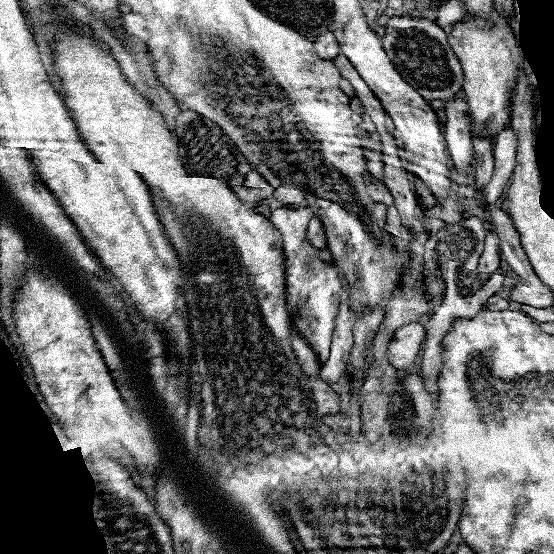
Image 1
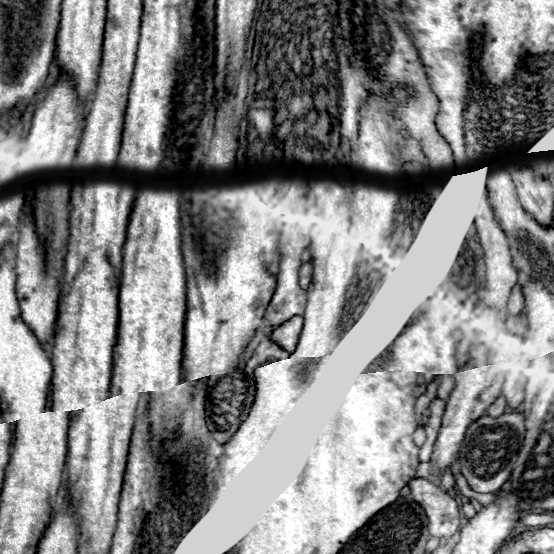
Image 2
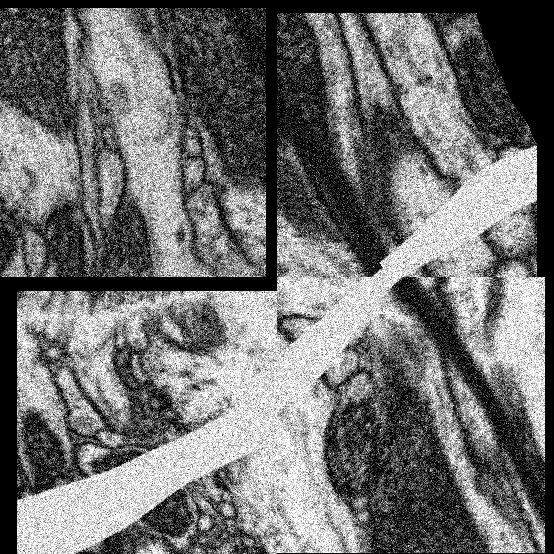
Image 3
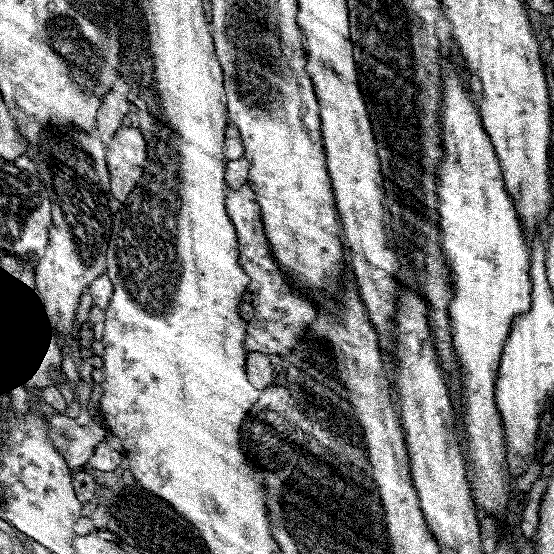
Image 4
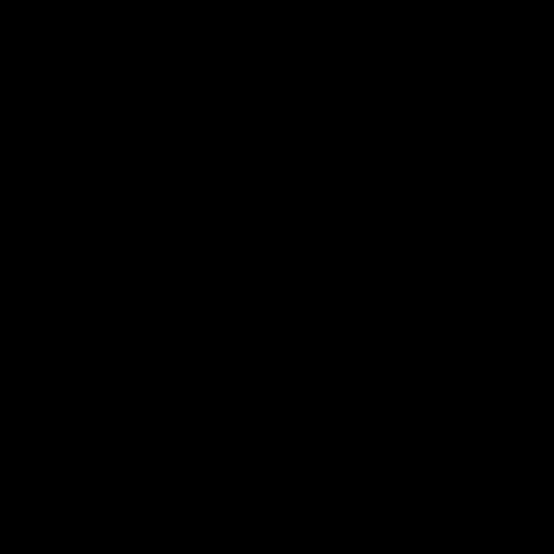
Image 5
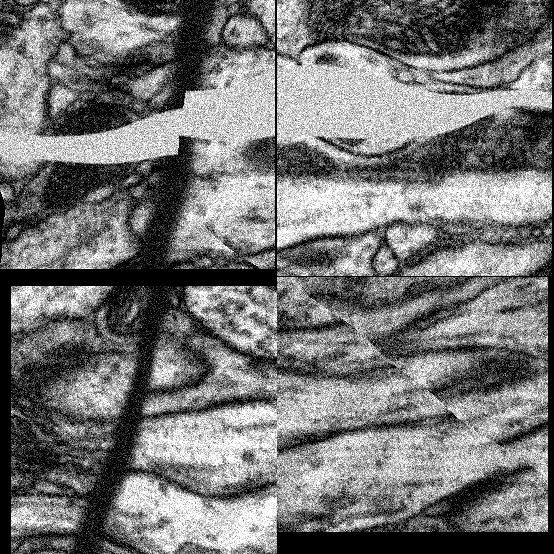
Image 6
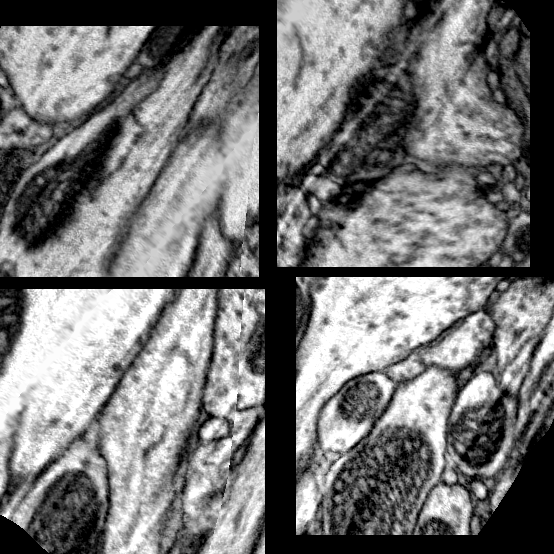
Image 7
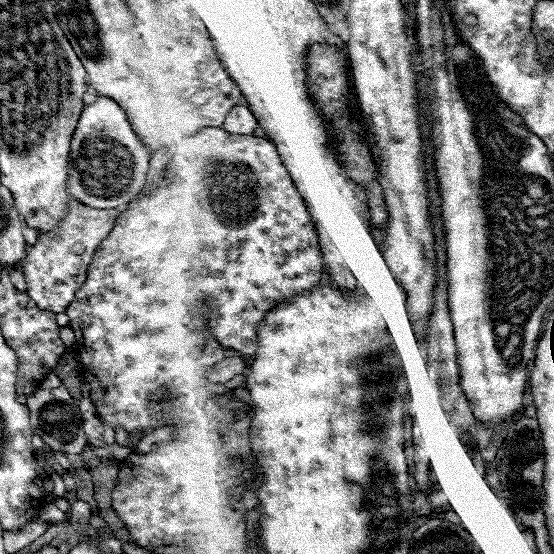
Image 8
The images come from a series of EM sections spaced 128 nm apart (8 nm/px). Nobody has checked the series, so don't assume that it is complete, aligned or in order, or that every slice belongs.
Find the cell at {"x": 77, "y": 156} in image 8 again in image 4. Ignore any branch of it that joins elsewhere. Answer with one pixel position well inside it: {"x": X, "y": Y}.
{"x": 127, "y": 156}

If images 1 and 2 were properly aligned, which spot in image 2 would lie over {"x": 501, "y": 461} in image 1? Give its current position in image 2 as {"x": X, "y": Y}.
{"x": 469, "y": 82}

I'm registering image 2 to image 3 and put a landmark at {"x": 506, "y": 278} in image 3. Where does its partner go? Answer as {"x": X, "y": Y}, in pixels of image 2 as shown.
{"x": 16, "y": 263}

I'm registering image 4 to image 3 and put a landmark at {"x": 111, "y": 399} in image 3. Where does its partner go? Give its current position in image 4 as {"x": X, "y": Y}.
{"x": 69, "y": 359}

